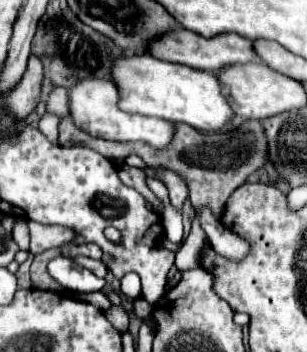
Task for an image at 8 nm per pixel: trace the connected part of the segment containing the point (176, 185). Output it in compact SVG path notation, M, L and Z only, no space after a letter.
M154 169L154 175L168 187L172 205L182 209L182 205L188 201L188 193L190 193L188 183L184 181L184 177L180 177L178 173L174 173L170 169Z

